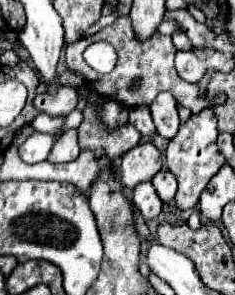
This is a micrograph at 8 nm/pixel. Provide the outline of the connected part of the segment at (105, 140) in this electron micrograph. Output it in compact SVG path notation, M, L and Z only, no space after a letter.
M89 104L83 110L83 121L77 127L77 135L81 149L91 149L95 157L105 153L111 159L119 159L141 141L141 135L129 123L115 131L105 129L99 117L99 109Z

